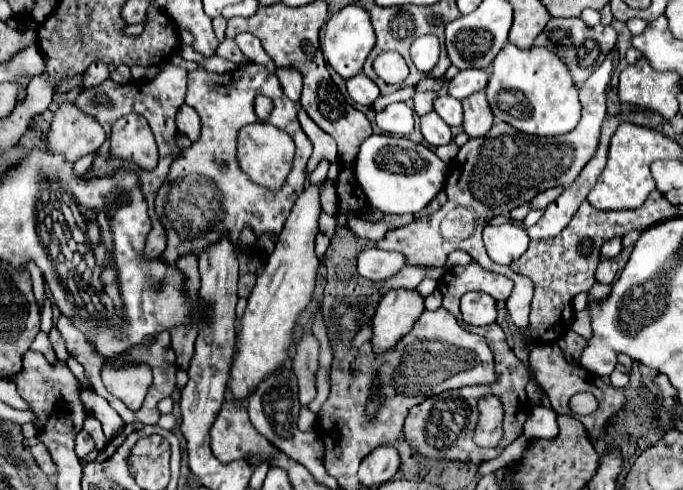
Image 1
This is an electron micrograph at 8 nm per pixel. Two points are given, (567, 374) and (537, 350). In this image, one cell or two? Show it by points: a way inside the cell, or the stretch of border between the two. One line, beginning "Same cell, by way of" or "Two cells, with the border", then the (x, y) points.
Same cell, by way of (557, 372)

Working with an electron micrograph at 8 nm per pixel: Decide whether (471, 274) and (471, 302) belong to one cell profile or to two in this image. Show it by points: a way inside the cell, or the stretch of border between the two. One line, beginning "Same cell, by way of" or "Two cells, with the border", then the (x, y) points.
Two cells, with the border (468, 327), (467, 323), (463, 320), (460, 309), (461, 296), (463, 294), (479, 291), (491, 295), (497, 301)

